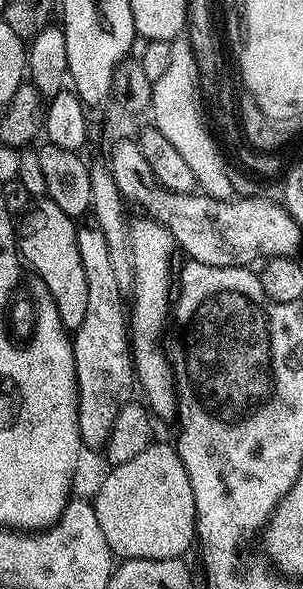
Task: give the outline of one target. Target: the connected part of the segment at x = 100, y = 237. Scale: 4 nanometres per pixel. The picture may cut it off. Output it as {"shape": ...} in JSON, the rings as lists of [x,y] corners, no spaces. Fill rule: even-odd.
{"shape":[[[88,223],[78,226],[77,251],[81,251],[81,263],[85,266],[85,283],[89,283],[89,304],[85,310],[85,319],[81,327],[73,330],[71,343],[75,356],[75,380],[79,382],[79,437],[83,441],[84,450],[102,450],[113,431],[113,425],[117,423],[121,407],[132,400],[137,393],[135,362],[131,360],[129,313],[125,308],[125,295],[117,287],[117,279],[113,276],[109,246],[105,244],[105,235],[98,225]]]}

